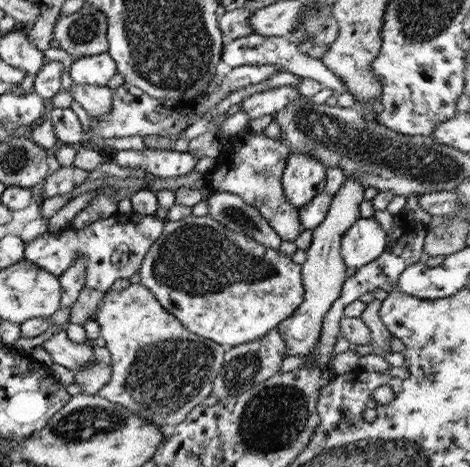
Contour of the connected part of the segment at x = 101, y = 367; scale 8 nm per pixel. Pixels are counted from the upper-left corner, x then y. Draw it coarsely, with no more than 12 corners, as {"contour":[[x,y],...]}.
{"contour":[[94,346],[93,362],[73,372],[81,392],[96,395],[111,377],[109,350]]}

